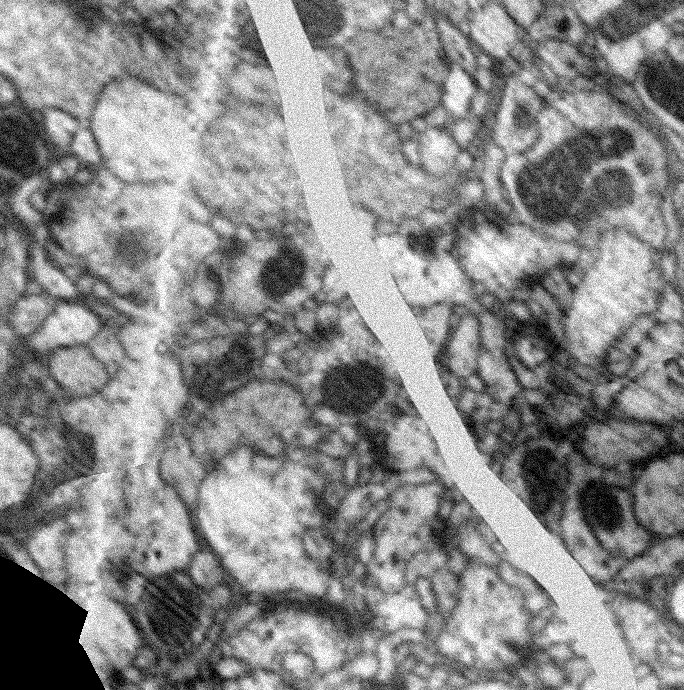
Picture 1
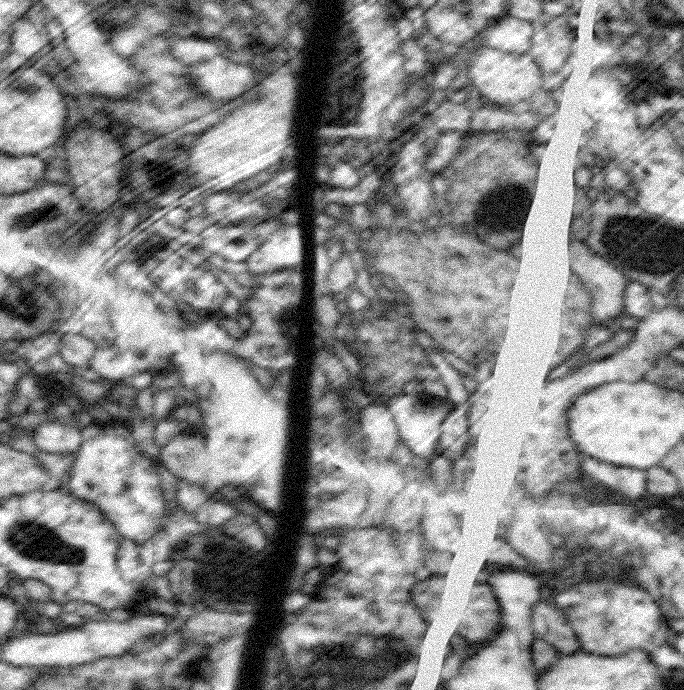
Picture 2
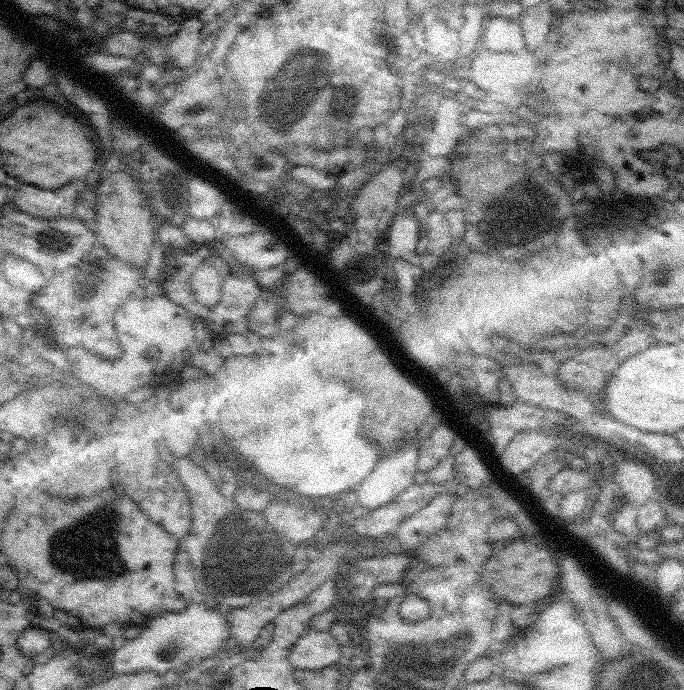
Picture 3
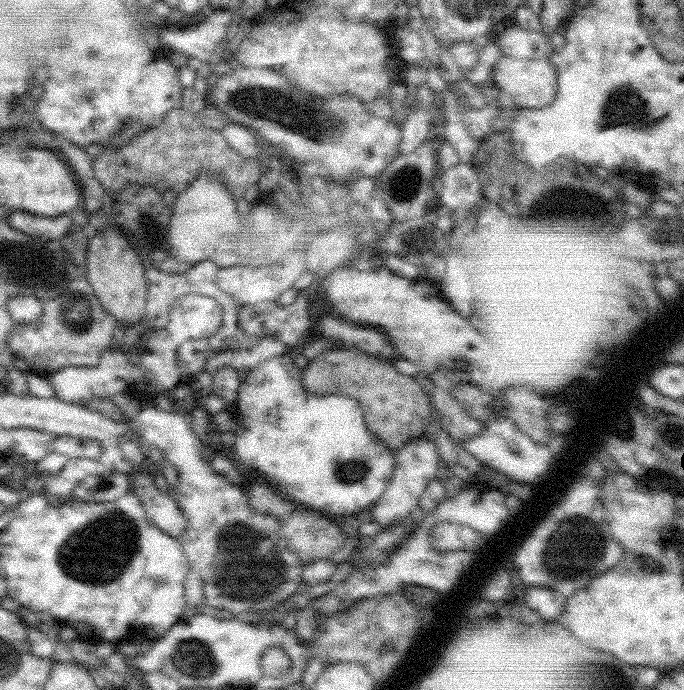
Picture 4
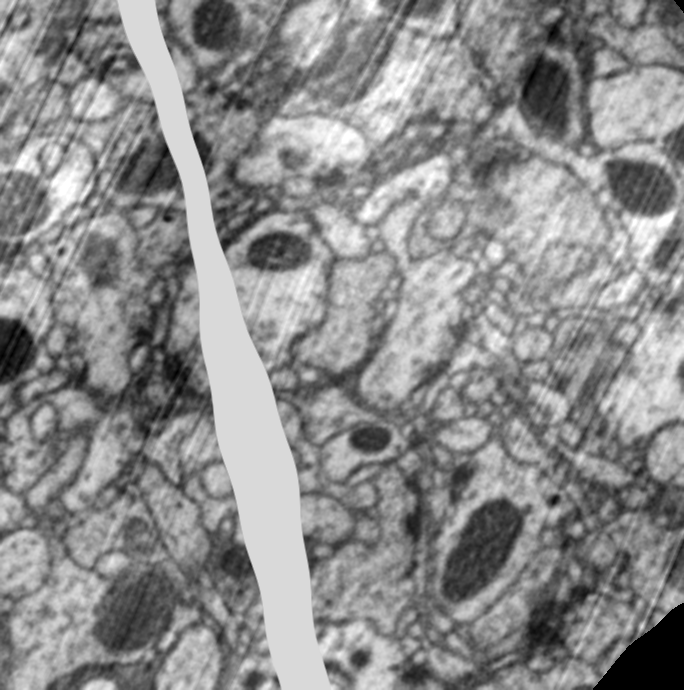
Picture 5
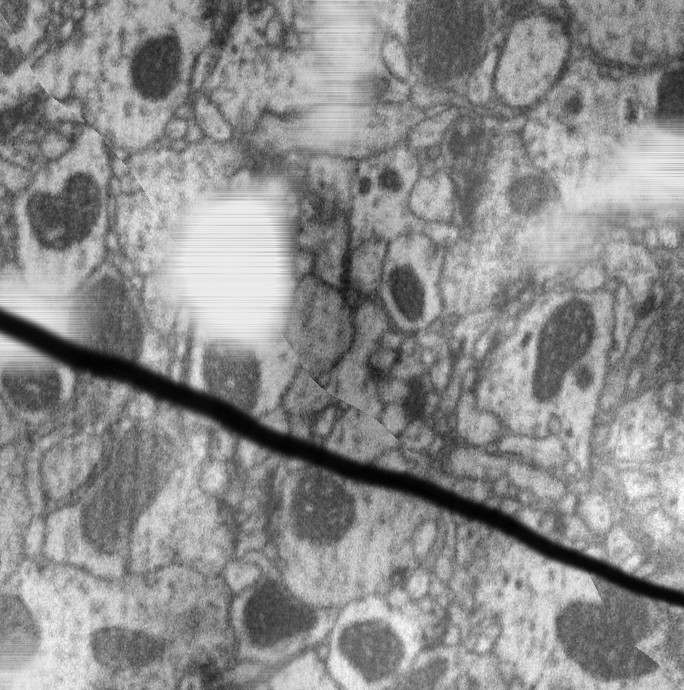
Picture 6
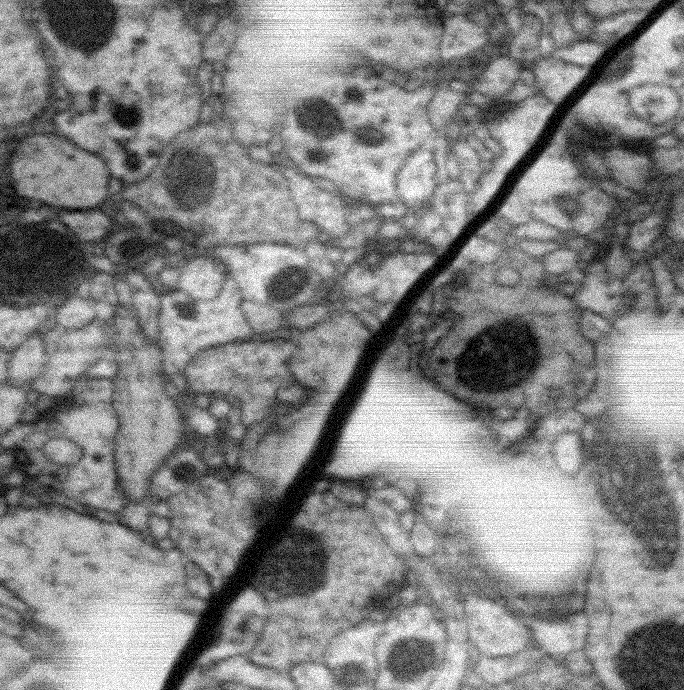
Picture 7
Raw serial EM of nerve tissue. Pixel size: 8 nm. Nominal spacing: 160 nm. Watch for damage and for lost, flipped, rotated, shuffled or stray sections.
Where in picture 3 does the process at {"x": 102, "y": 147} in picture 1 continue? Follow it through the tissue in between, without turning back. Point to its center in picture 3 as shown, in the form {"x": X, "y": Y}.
{"x": 662, "y": 389}

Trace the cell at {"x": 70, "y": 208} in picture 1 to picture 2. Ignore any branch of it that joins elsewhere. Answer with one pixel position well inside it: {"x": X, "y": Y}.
{"x": 541, "y": 456}

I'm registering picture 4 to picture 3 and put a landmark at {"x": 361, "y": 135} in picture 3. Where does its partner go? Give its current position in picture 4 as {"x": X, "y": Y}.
{"x": 384, "y": 129}

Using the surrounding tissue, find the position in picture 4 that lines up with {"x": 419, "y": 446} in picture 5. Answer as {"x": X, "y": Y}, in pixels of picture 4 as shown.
{"x": 316, "y": 244}

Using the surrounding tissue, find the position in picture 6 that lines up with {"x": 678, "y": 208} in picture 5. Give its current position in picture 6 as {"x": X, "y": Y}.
{"x": 414, "y": 674}

